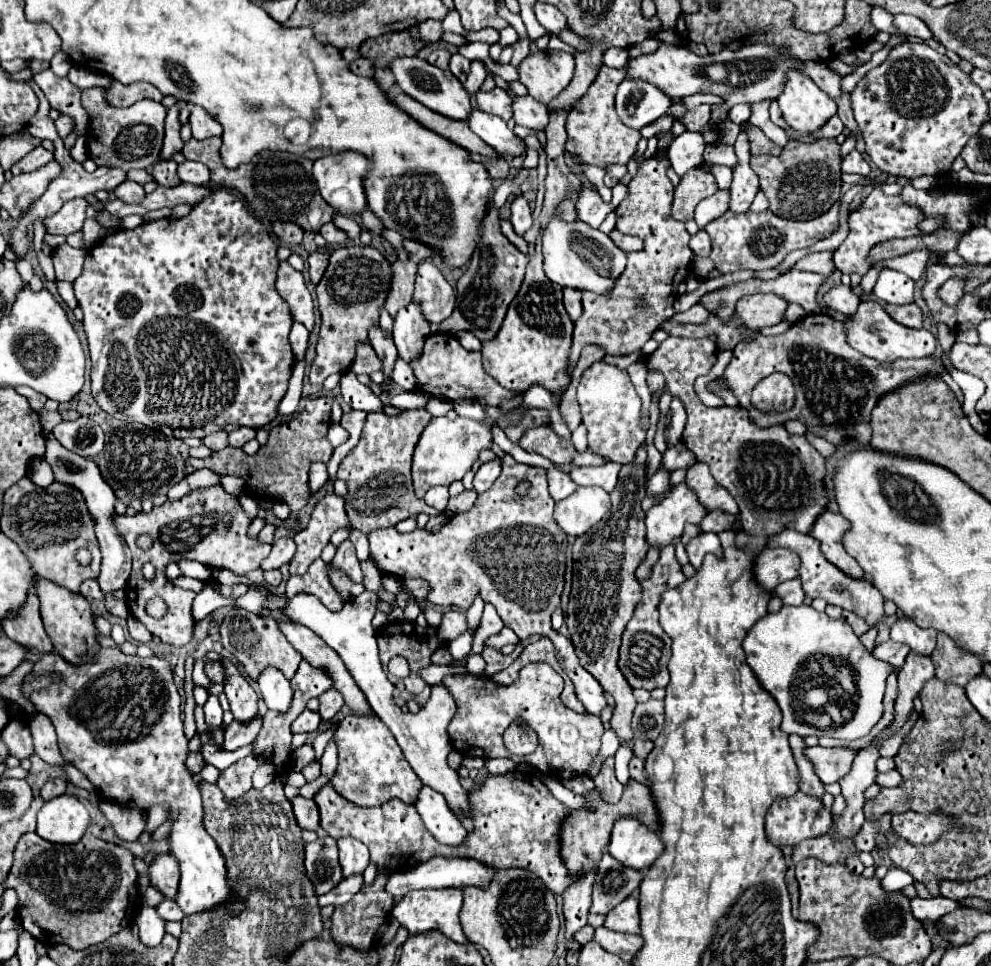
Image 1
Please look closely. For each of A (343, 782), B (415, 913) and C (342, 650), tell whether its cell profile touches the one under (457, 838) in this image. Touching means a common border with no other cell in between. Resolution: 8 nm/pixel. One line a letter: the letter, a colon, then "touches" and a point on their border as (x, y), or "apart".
A: touches (417, 795)
B: apart
C: touches (443, 797)

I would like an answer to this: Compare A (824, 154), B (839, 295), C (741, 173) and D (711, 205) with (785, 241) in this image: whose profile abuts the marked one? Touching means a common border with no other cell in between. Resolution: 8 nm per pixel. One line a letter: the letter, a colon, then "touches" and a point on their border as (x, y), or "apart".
A: touches (801, 220)
B: apart
C: touches (738, 213)
D: touches (714, 220)

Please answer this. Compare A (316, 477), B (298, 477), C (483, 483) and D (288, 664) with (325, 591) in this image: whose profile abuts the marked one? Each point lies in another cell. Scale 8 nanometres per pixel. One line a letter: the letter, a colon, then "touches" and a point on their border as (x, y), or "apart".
A: apart
B: apart
C: apart
D: apart

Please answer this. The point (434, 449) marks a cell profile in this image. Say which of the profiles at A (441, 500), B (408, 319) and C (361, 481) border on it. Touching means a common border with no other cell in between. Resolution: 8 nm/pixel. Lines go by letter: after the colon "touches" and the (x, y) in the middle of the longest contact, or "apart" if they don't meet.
A: touches (434, 487)
B: apart
C: touches (412, 459)

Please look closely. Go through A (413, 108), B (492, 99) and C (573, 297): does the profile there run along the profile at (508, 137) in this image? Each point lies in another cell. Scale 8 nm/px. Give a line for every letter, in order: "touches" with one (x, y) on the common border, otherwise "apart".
A: touches (481, 138)
B: touches (494, 114)
C: apart

